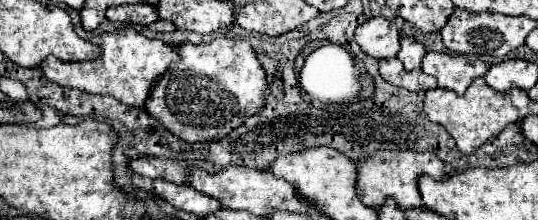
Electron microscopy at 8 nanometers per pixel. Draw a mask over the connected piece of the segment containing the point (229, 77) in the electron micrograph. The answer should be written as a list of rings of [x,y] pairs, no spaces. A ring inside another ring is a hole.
[[[218,37],[208,45],[192,45],[182,43],[176,47],[180,63],[176,69],[168,69],[150,91],[146,99],[146,111],[152,119],[162,123],[172,135],[182,141],[216,141],[226,137],[232,129],[240,127],[244,119],[254,115],[266,97],[266,73],[256,59],[256,53],[248,41],[234,41],[230,37]]]

